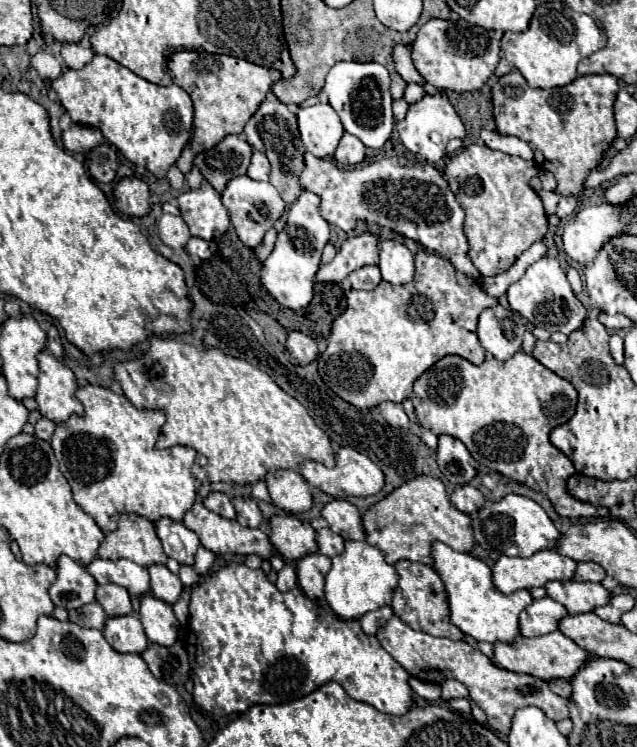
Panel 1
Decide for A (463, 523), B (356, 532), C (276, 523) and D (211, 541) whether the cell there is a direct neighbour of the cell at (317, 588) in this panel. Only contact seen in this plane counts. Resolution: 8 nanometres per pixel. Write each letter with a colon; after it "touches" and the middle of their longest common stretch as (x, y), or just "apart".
A: apart
B: apart
C: touches (305, 555)
D: apart

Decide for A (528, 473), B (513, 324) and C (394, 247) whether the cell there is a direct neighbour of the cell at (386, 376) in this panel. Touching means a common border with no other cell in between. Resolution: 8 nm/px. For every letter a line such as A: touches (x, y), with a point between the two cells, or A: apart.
A: touches (442, 358)
B: touches (476, 328)
C: touches (406, 282)

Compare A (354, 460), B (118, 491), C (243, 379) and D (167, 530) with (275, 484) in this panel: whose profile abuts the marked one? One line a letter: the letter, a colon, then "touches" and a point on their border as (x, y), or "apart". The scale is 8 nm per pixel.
A: touches (303, 477)
B: apart
C: touches (279, 468)
D: apart

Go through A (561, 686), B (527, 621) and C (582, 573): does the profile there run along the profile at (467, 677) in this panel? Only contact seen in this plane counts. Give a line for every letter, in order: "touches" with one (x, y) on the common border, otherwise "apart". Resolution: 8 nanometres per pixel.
A: touches (555, 692)
B: apart
C: apart

